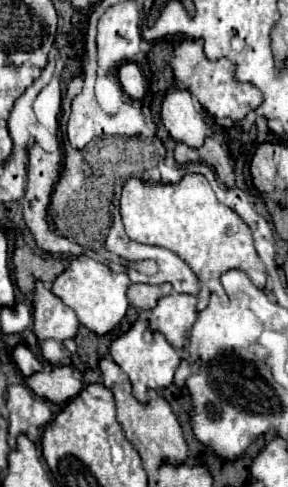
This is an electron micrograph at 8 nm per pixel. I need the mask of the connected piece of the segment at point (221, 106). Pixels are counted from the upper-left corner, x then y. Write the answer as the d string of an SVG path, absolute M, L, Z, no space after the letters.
M202 41L180 43L174 49L174 59L170 61L170 65L174 69L176 83L184 85L200 101L200 105L216 119L230 117L234 121L240 121L264 101L262 91L258 87L254 87L252 83L242 83L234 77L234 73L236 73L234 63L230 63L228 59L218 59L218 61L206 59L206 55L202 51Z

